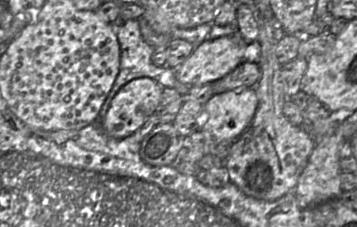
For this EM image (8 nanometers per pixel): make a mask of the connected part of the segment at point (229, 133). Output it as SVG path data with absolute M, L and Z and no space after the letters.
M255 87L214 94L203 105L200 130L219 142L233 142L248 128L257 106Z

